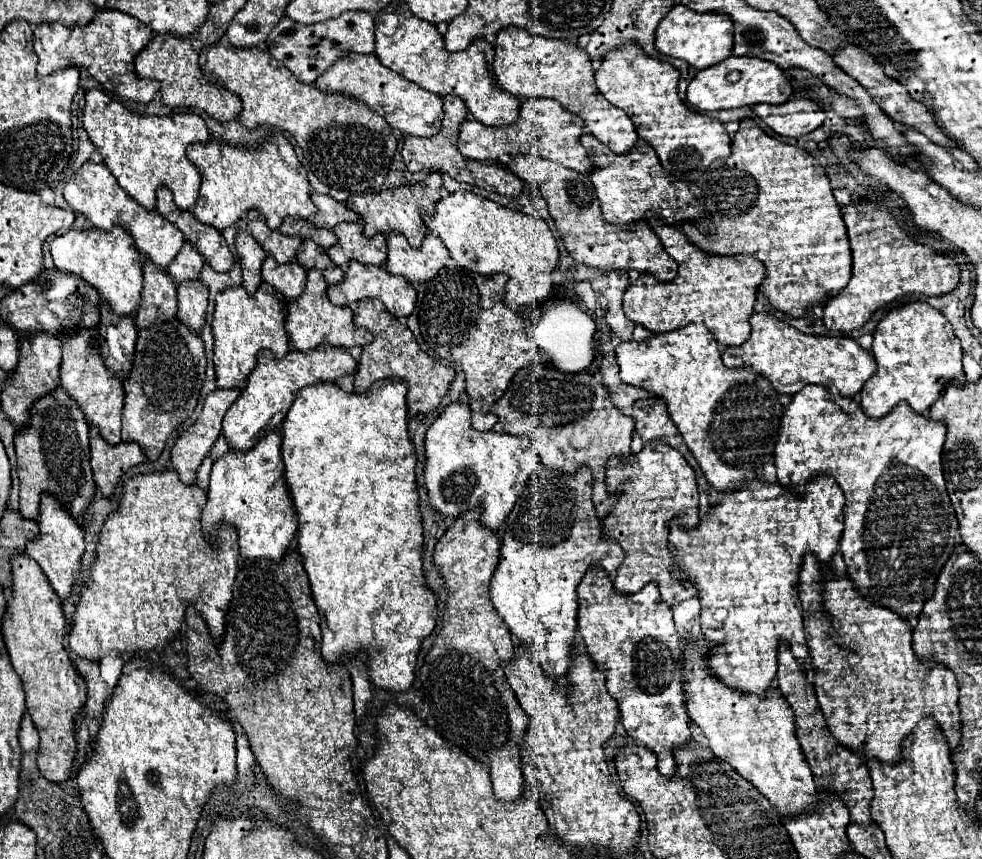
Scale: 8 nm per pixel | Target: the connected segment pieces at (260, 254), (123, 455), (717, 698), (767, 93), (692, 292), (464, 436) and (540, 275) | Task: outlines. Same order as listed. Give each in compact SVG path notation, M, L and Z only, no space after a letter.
M238 232L236 236L236 254L242 264L242 288L248 294L254 294L258 290L262 278L262 262L266 258L266 252L260 248L260 244L250 236L250 232Z
M90 428L90 458L94 480L104 498L114 494L120 478L132 468L146 462L142 450L134 442L120 442L116 446L106 444L96 428Z
M700 640L698 646L694 642L684 646L686 664L682 688L690 720L708 738L714 756L730 764L744 780L750 780L750 784L754 784L754 788L758 788L758 792L774 804L780 816L796 816L814 810L820 802L818 788L796 738L794 714L780 690L772 688L766 698L758 698L752 694L742 696L740 692L720 684L714 676L710 676L704 662L708 646L710 644L706 640Z
M730 56L720 64L714 64L706 70L700 70L686 90L686 100L698 110L728 110L740 106L754 106L760 102L782 104L790 98L792 86L784 72L766 60L748 58L748 56Z
M650 216L650 228L662 240L664 250L677 262L678 276L674 282L660 282L640 274L624 292L626 318L652 334L678 330L690 322L704 322L718 344L724 344L726 348L740 346L750 336L748 320L754 314L756 294L766 276L762 262L750 256L710 256L698 250L678 226L662 224L660 220L654 220L654 216Z
M450 404L426 432L424 488L430 506L448 518L458 518L468 510L482 508L482 524L498 532L506 522L522 488L540 466L538 452L526 436L508 436L500 432L478 432L470 426L468 404Z
M454 192L436 204L436 214L426 220L426 228L430 234L444 240L444 246L458 266L482 276L506 274L506 306L532 306L538 300L550 298L550 274L556 270L560 254L558 244L542 218L502 208L492 200L470 192Z

